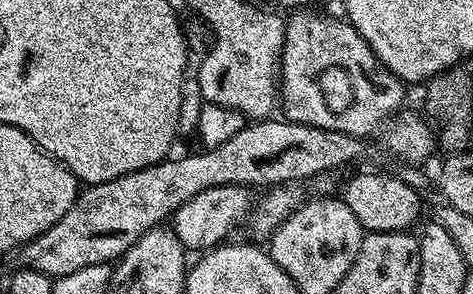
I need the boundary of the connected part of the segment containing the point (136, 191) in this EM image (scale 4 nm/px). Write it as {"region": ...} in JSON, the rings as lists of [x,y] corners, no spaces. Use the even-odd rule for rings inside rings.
{"region":[[[275,121],[247,124],[243,130],[239,130],[239,134],[234,134],[228,142],[223,142],[223,146],[196,150],[197,152],[191,153],[190,156],[181,156],[178,160],[166,158],[138,172],[102,184],[88,185],[78,195],[71,210],[67,210],[67,214],[63,214],[63,218],[55,222],[55,226],[39,234],[36,240],[21,245],[16,253],[16,256],[18,255],[16,263],[22,268],[39,270],[54,278],[66,276],[75,270],[83,270],[83,266],[112,265],[120,260],[127,249],[135,246],[135,242],[139,242],[143,234],[164,225],[173,213],[179,210],[179,206],[183,206],[183,202],[191,202],[191,198],[195,198],[195,194],[203,194],[203,190],[222,188],[228,184],[240,184],[249,188],[292,184],[291,182],[295,180],[311,178],[321,172],[351,164],[367,154],[368,141],[362,137],[343,134],[342,131],[297,124],[293,121]]]}

